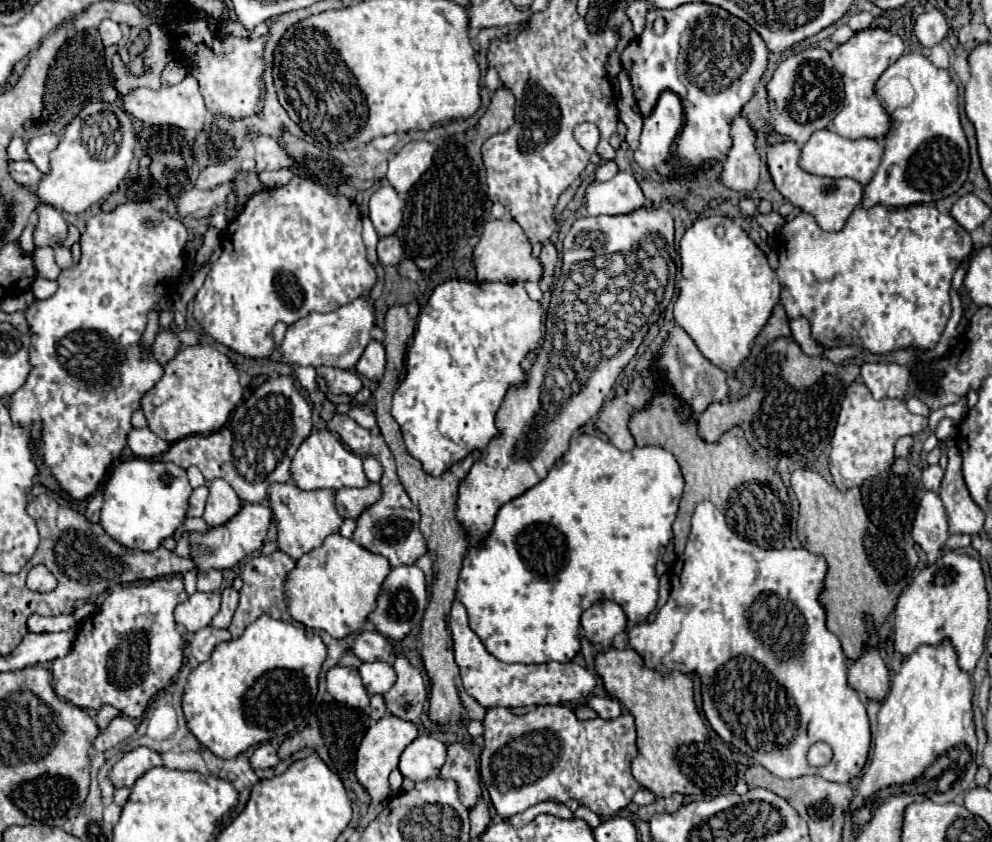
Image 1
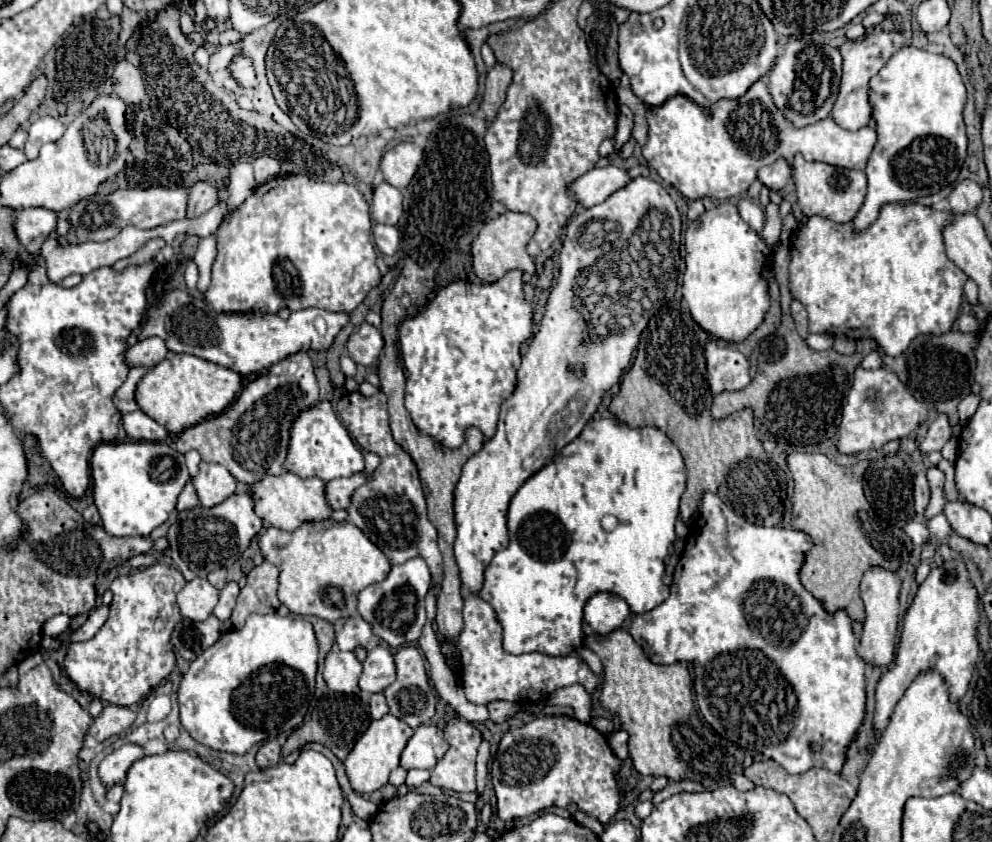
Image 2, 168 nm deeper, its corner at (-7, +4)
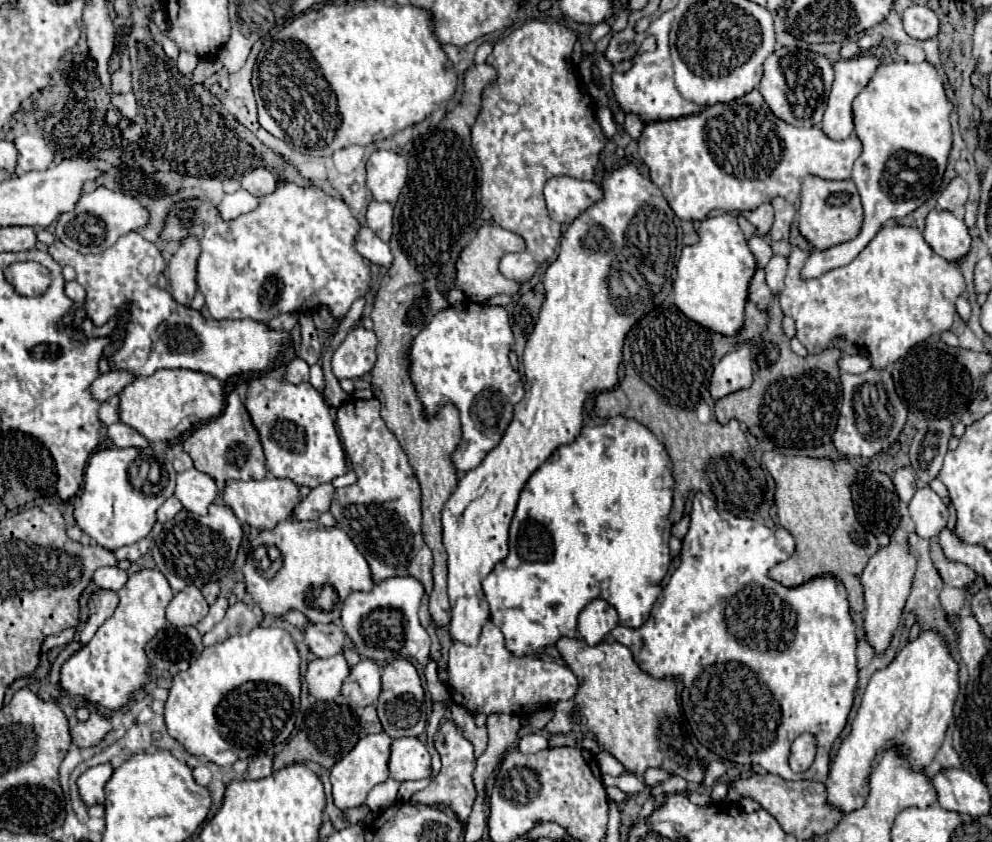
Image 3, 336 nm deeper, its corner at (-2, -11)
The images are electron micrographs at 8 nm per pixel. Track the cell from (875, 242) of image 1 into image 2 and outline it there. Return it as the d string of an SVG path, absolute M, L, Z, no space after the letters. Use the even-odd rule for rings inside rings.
M904 202L904 204L884 204L882 210L880 210L880 216L878 220L868 226L866 230L860 230L856 232L852 224L848 226L838 226L834 224L832 220L828 218L822 218L822 216L810 216L806 224L800 226L792 246L790 246L790 292L796 300L802 302L802 306L806 308L808 312L808 322L810 322L810 332L812 334L830 334L830 336L848 336L852 340L862 340L862 338L872 338L878 342L878 346L888 354L888 356L898 356L902 354L908 344L916 338L916 336L922 336L922 334L934 334L934 336L940 336L942 332L950 332L956 316L958 316L958 310L960 310L960 302L962 302L962 286L964 282L968 280L968 276L946 256L946 250L944 250L944 236L942 236L942 230L946 224L950 224L954 218L952 212L938 212L930 206L922 206L922 204L916 204L916 202Z

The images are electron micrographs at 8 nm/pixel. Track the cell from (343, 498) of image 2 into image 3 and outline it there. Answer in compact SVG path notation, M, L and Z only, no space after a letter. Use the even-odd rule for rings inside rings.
M323 483L315 489L311 489L311 493L307 497L303 497L295 509L293 509L293 519L297 521L305 521L305 519L317 519L321 513L329 511L329 503L333 499L333 485L331 483Z

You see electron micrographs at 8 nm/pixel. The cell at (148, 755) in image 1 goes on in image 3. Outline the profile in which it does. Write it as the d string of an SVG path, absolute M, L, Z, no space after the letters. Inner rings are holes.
M109 763L89 767L79 779L77 779L77 789L85 805L97 805L105 803L105 793L103 787L109 781L109 775L113 775L113 767Z

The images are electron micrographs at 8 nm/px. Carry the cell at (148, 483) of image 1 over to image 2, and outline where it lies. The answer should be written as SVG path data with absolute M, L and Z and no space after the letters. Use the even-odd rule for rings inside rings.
M128 442L100 444L92 460L94 504L100 512L102 526L112 536L150 536L176 510L178 496L190 474L180 452L166 442Z

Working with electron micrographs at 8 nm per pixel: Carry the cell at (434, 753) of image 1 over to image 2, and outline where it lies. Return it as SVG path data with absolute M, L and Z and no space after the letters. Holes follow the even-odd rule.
M420 726L414 730L414 736L408 740L400 766L404 770L412 768L422 768L422 770L432 770L434 764L448 752L448 740L444 732L436 726Z

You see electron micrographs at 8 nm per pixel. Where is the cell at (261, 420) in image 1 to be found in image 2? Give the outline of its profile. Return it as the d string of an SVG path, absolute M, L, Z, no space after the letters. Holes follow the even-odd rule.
M298 352L250 382L226 412L184 430L176 440L176 450L182 454L198 450L204 462L218 462L238 482L252 486L264 476L278 476L284 472L290 430L298 414L316 404L318 384L312 362L306 352Z

